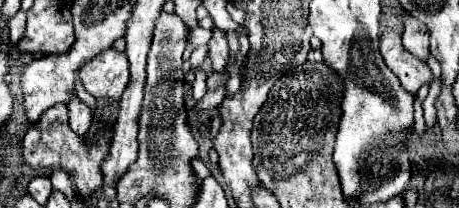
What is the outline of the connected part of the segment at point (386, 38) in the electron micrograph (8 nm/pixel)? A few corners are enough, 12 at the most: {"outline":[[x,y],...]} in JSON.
{"outline":[[383,28],[379,52],[407,92],[431,78],[429,66],[407,54],[397,28]]}

